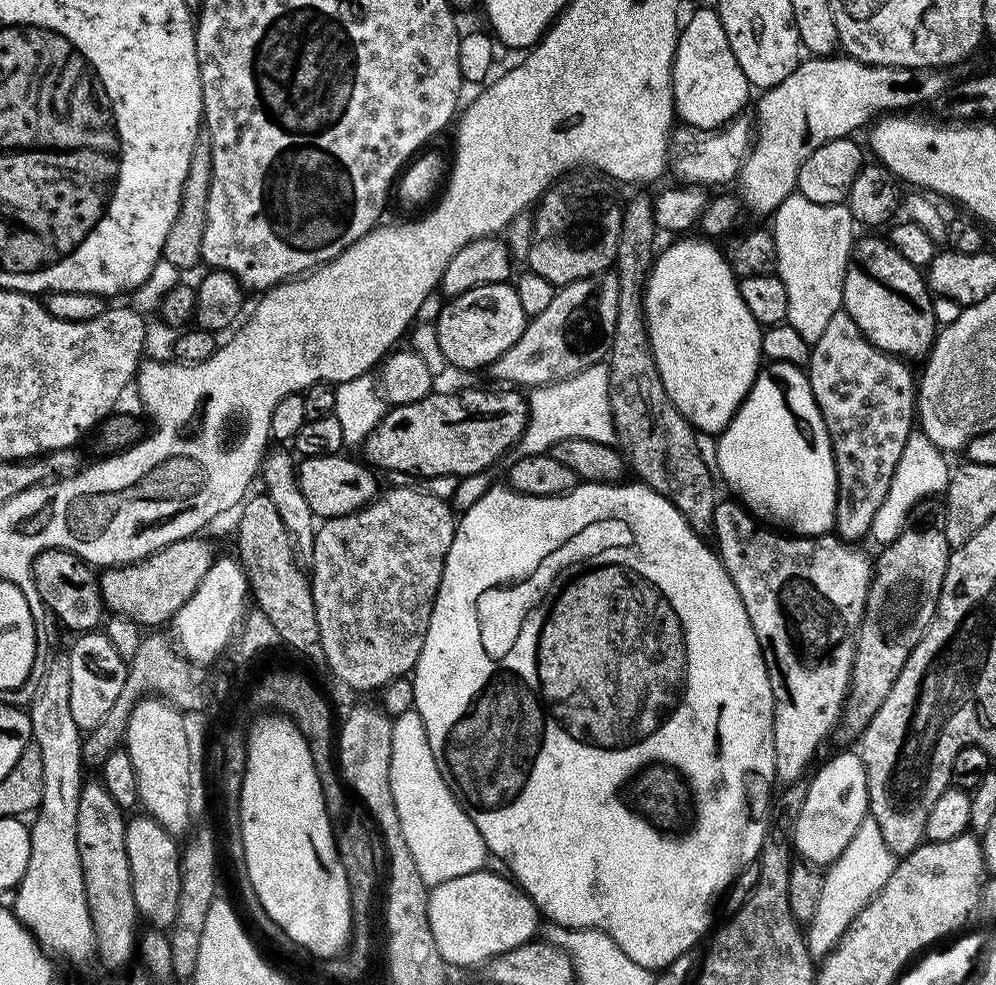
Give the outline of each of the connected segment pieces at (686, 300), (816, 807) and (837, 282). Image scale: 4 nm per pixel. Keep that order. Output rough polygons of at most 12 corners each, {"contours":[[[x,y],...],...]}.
{"contours":[[[728,256],[655,257],[644,321],[662,386],[719,434],[762,367]],[[840,752],[808,780],[795,855],[827,866],[869,815],[866,766]],[[788,196],[770,217],[786,323],[807,342],[841,311],[847,203]]]}

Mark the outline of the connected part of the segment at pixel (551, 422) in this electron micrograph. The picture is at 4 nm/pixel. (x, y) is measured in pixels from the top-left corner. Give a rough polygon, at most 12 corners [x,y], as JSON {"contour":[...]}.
{"contour":[[608,365],[527,393],[511,455],[562,439],[616,444]]}

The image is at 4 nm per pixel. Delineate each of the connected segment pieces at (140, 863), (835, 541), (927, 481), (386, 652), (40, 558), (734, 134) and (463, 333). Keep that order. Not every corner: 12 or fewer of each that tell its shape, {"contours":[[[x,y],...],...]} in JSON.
{"contours":[[[147,814],[126,823],[134,902],[151,927],[178,914],[182,852]],[[732,498],[710,532],[766,662],[776,778],[841,723],[874,560]],[[926,434],[906,438],[870,533],[894,542],[919,500],[943,493],[949,457]],[[417,486],[324,520],[320,656],[356,692],[415,669],[457,513]],[[66,549],[32,563],[38,598],[72,634],[101,627],[97,573]],[[754,124],[680,126],[668,145],[677,181],[716,190],[739,177]],[[511,283],[451,297],[435,322],[456,368],[487,369],[529,324]]]}

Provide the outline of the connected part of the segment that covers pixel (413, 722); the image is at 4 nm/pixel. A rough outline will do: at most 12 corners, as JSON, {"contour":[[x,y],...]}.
{"contour":[[414,710],[392,722],[390,790],[424,884],[485,867],[478,826]]}

